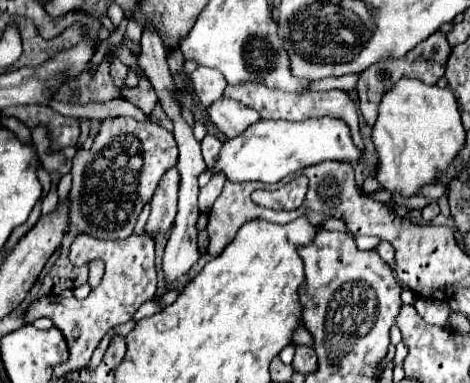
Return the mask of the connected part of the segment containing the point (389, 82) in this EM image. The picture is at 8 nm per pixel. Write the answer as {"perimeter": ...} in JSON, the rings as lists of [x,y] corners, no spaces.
{"perimeter":[[[437,30],[435,34],[431,34],[429,38],[419,42],[419,46],[415,46],[415,50],[409,50],[407,56],[403,56],[403,58],[385,58],[385,60],[375,62],[375,66],[369,66],[367,70],[363,70],[363,74],[359,74],[357,94],[359,94],[359,108],[361,108],[361,114],[363,114],[365,122],[369,126],[375,124],[377,108],[379,108],[379,102],[381,102],[383,94],[387,90],[391,90],[395,86],[395,82],[399,82],[401,78],[417,78],[425,84],[435,84],[443,76],[443,70],[445,70],[443,64],[447,62],[451,50],[453,48],[449,46],[445,32]]]}

